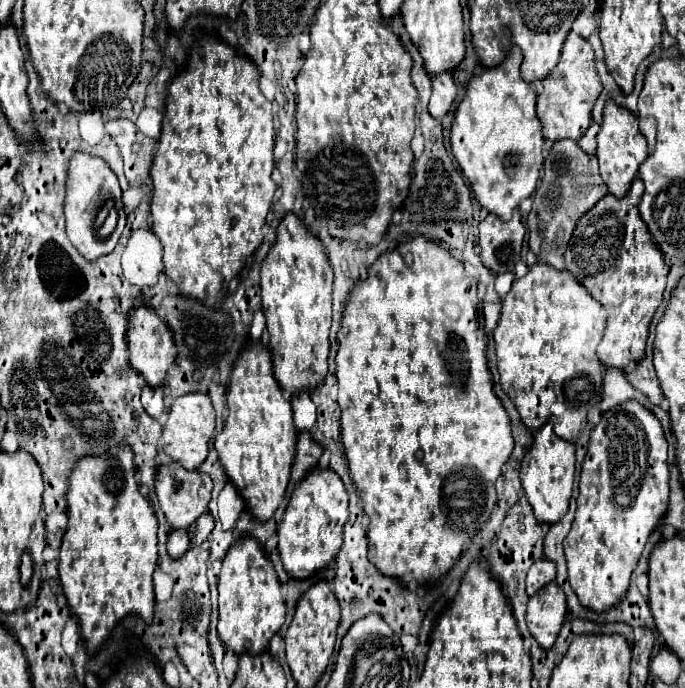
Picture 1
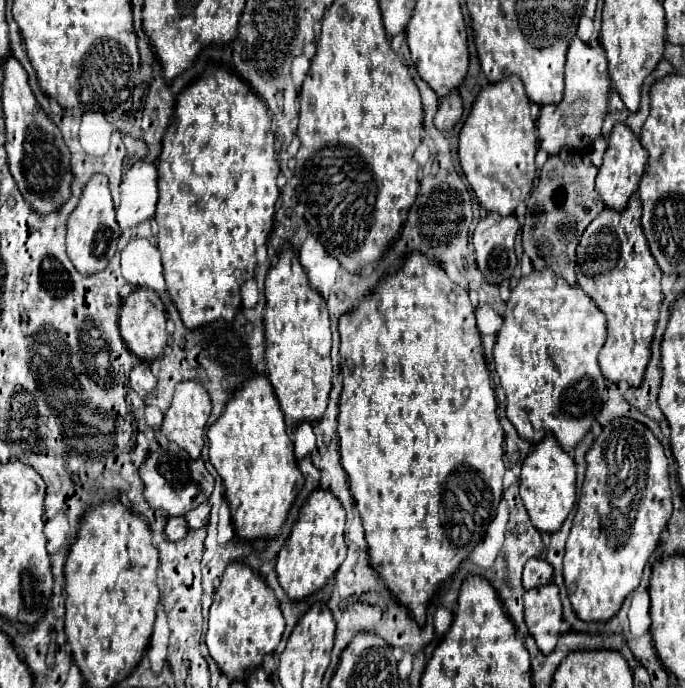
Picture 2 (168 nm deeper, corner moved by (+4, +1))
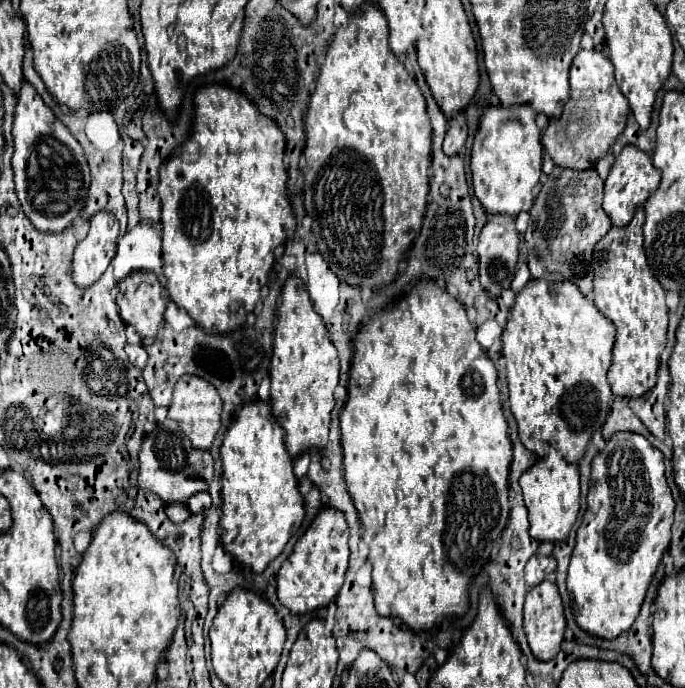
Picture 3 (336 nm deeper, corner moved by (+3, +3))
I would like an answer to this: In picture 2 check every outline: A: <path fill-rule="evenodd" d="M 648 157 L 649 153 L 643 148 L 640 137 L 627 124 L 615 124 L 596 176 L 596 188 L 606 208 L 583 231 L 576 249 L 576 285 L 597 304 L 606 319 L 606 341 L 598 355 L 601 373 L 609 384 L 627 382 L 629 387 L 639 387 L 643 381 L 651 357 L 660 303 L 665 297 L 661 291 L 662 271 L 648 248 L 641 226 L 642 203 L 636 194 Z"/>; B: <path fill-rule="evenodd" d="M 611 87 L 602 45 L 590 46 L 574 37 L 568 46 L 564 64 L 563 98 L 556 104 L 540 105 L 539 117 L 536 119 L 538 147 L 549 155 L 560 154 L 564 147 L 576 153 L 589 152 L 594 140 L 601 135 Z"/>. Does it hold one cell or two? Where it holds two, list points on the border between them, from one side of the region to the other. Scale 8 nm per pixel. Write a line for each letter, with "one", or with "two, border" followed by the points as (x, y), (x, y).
A: two, border (635, 193), (628, 199), (622, 210), (606, 207)
B: one

